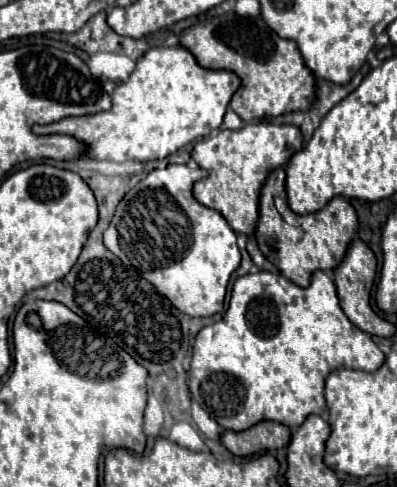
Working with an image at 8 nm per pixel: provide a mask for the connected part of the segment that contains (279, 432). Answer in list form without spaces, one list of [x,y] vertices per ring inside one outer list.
[[[258,422],[244,432],[224,432],[222,444],[236,456],[252,456],[268,450],[284,450],[290,444],[292,430],[278,422]]]

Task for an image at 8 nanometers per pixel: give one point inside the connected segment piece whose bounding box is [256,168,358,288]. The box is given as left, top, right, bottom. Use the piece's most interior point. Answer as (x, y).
(297, 245)

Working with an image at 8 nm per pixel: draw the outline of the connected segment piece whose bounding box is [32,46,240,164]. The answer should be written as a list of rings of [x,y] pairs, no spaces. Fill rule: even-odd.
[[[160,46],[148,50],[138,60],[130,78],[114,88],[110,112],[70,116],[44,126],[36,124],[32,132],[74,136],[86,142],[86,156],[90,158],[112,162],[138,160],[147,164],[162,160],[178,148],[216,132],[238,86],[240,78],[234,72],[202,68],[184,46]]]

